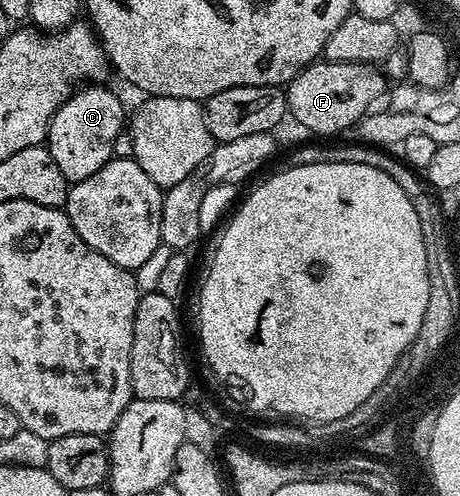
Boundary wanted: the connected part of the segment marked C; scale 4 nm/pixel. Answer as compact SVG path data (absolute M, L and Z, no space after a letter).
M88 83L77 88L72 96L58 107L58 111L48 124L48 140L46 147L50 155L54 155L54 163L58 163L62 175L66 175L69 183L82 179L90 179L94 171L101 169L107 161L113 158L114 139L125 132L126 113L124 105L100 83Z

